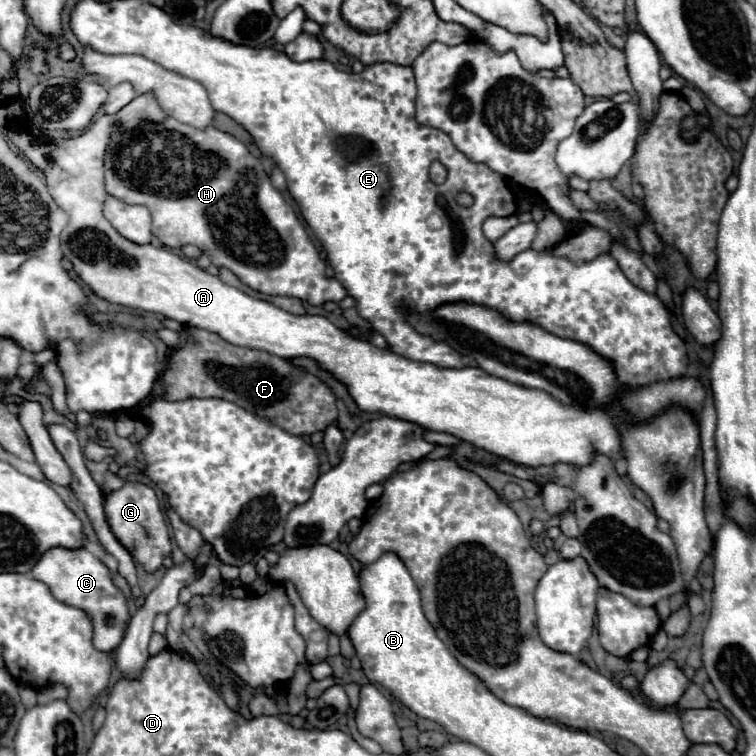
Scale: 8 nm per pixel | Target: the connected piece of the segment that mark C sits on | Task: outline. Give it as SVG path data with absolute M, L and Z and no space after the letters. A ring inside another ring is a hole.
M61 547L49 549L33 567L31 575L43 581L51 589L57 601L67 603L71 607L79 607L87 615L91 615L93 629L95 629L93 643L99 651L113 651L121 643L129 621L129 601L125 593L113 583L111 571L87 549L77 549L77 551L69 551Z

